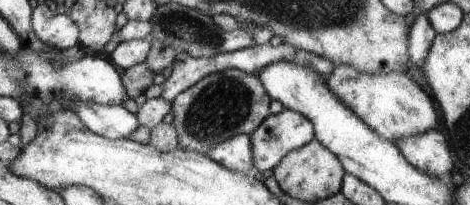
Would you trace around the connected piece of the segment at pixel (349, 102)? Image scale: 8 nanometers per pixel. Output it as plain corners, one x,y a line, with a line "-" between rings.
335,66
326,84
365,125
394,144
401,138
439,129
439,115
431,97
406,74
369,75
351,66

